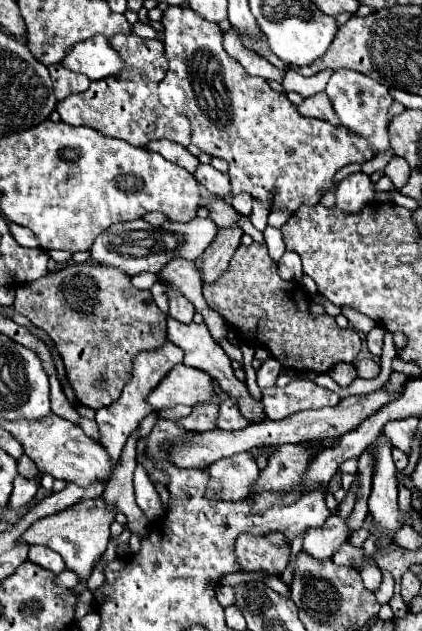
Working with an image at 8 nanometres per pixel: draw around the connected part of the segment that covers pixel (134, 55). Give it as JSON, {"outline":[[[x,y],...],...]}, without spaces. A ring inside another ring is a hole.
{"outline":[[[113,35],[109,39],[113,49],[125,61],[125,73],[93,81],[87,91],[69,95],[57,103],[57,113],[67,125],[87,125],[107,137],[123,139],[137,147],[145,147],[153,139],[169,139],[187,147],[191,143],[189,121],[159,103],[157,85],[167,71],[167,59],[163,55],[163,43],[159,39],[141,39],[137,35]]]}

